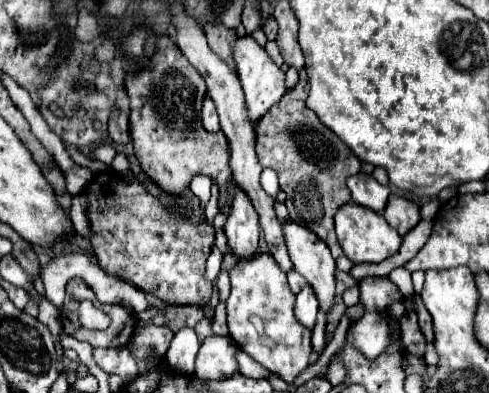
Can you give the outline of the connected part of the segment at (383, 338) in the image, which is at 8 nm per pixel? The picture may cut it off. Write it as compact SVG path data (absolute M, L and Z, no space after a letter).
M368 276L368 278L362 278L358 282L358 288L360 288L360 304L364 306L364 314L354 320L348 328L348 344L352 344L356 350L360 350L368 360L376 360L388 346L396 344L398 338L396 338L396 330L400 330L400 322L392 322L396 320L386 308L394 302L400 302L404 300L404 296L400 294L398 286L390 280L390 278L376 278L376 276Z

